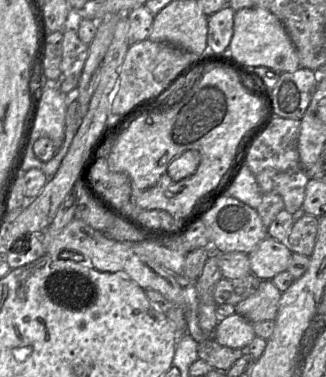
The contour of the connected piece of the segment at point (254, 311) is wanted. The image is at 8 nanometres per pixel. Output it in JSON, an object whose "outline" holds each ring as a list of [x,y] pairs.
{"outline":[[[262,280],[258,289],[247,299],[235,306],[235,313],[243,316],[251,323],[274,321],[282,293],[272,280]]]}

